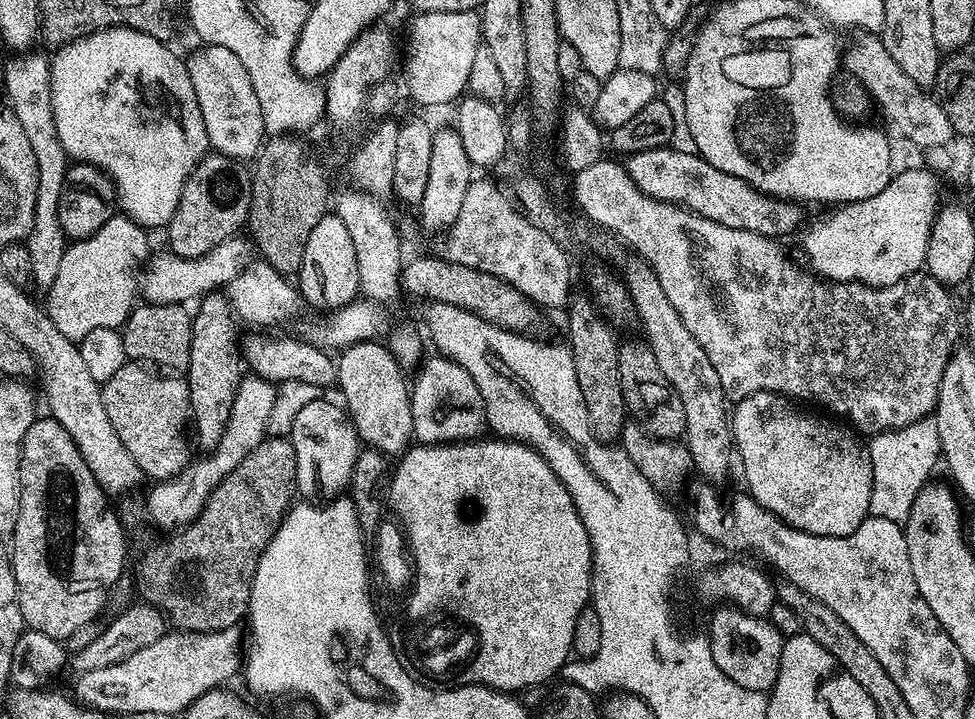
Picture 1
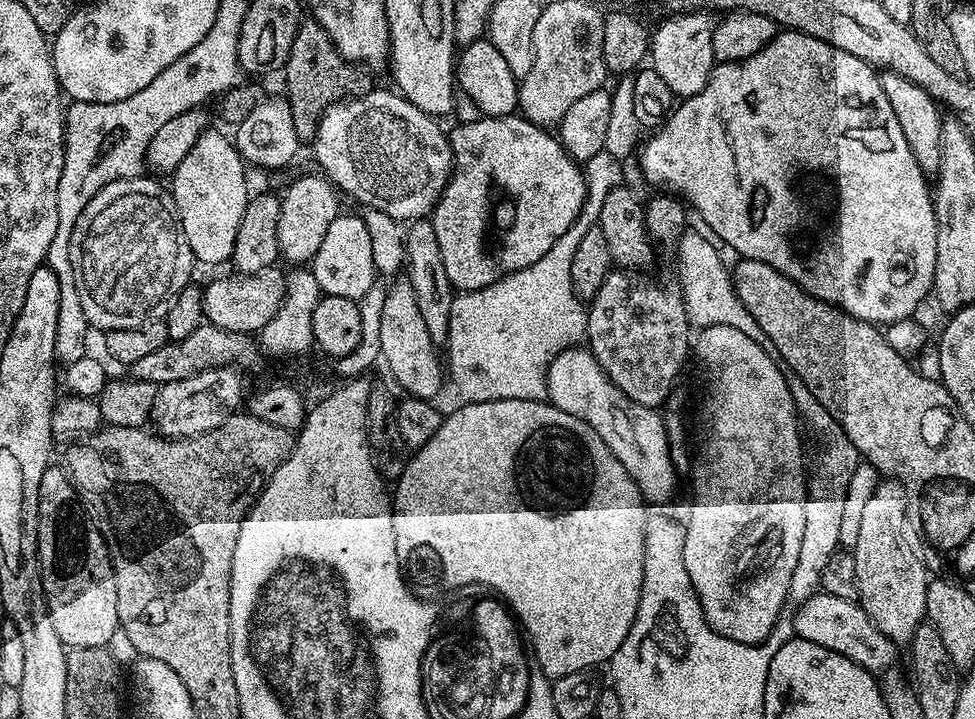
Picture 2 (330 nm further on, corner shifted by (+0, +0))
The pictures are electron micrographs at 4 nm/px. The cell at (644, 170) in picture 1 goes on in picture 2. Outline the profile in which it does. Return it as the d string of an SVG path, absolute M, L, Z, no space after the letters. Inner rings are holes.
M523 114L502 117L483 115L476 122L457 123L455 127L453 132L447 133L448 144L452 147L452 173L435 208L430 213L430 219L435 237L438 238L442 263L446 268L446 275L452 283L453 289L460 292L473 292L474 290L482 290L486 286L498 282L503 276L509 276L512 272L522 270L526 266L534 266L534 262L538 262L538 258L542 258L542 254L549 252L554 246L554 242L558 242L558 238L562 238L562 234L566 234L566 230L570 230L570 226L578 218L587 198L587 182L581 165L572 159L572 155L564 149L559 139L553 133L551 136L548 133L551 131L547 127L535 124L533 120L527 120Z

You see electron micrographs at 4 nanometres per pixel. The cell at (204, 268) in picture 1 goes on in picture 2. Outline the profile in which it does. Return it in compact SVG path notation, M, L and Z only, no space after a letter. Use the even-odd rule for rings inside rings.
M323 174L317 176L300 176L280 196L280 213L278 214L278 246L281 257L289 260L292 266L307 265L318 254L330 222L341 215L341 197L331 180Z

